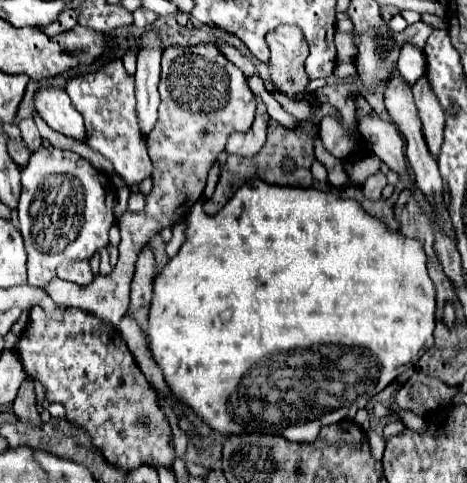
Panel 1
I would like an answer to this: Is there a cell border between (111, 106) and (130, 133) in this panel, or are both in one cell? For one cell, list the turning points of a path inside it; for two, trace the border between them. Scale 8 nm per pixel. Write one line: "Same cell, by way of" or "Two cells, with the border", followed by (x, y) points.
Same cell, by way of (116, 120)

